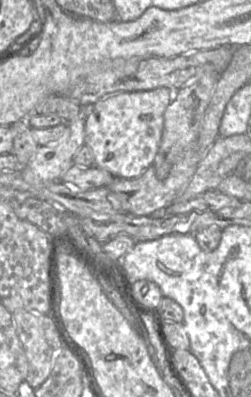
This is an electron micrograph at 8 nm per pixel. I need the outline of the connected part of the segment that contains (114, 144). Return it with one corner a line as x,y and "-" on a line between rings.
159,87
151,90
119,92
99,100
91,107
83,107
87,109
85,114
85,145
93,153
95,166
108,171
115,178
133,179
153,165
162,140
164,112
172,101
175,91

